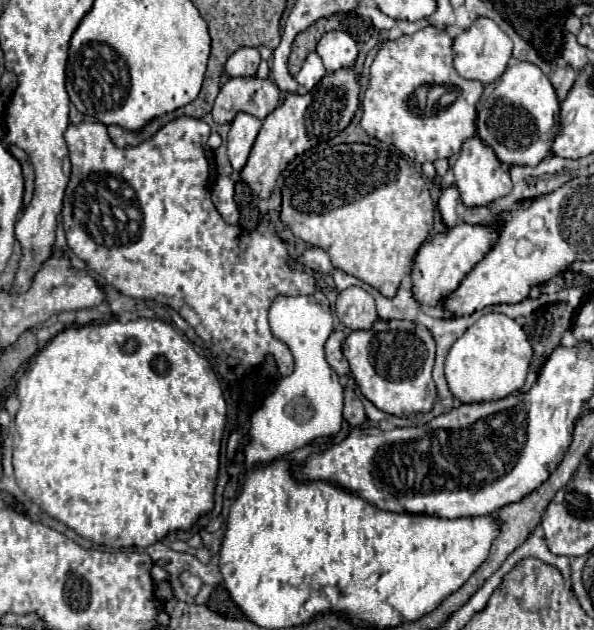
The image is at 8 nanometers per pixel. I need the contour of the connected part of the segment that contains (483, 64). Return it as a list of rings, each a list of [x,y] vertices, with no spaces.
[[[478,18],[472,26],[454,38],[454,68],[466,80],[478,80],[490,84],[502,76],[512,56],[512,40],[500,30],[500,26],[490,18]]]

